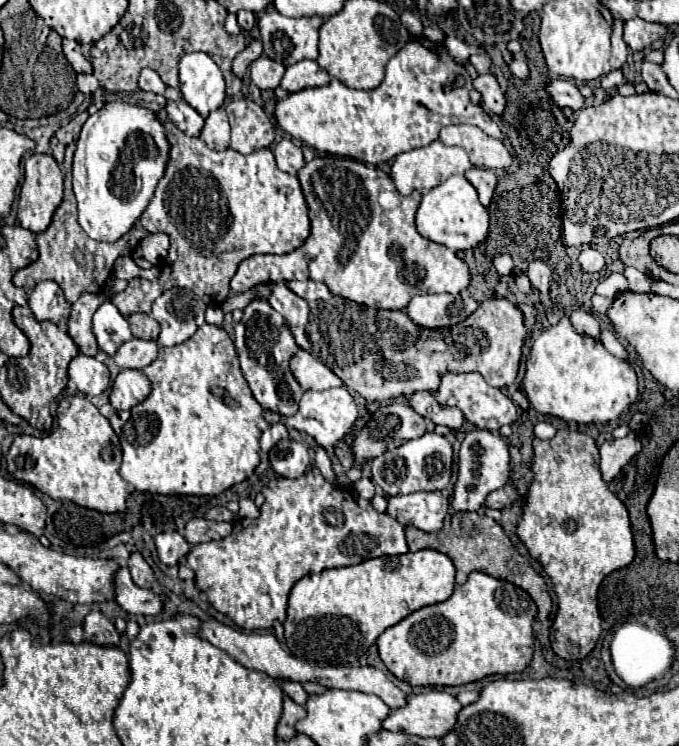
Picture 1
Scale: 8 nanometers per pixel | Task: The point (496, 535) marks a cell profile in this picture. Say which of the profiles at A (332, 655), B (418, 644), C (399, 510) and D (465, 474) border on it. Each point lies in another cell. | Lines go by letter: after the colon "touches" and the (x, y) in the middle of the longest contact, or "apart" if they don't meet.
A: touches (444, 554)
B: touches (508, 582)
C: touches (423, 530)
D: touches (470, 512)

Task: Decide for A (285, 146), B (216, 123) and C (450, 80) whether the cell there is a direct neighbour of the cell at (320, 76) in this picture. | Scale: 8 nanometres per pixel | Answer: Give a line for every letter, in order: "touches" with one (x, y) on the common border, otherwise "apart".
A: apart
B: apart
C: touches (311, 86)

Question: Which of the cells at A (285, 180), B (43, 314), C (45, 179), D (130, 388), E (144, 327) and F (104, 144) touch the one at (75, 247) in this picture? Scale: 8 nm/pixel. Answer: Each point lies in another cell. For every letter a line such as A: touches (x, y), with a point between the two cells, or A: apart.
A: touches (143, 227)
B: touches (54, 282)
C: touches (59, 204)
D: apart
E: apart
F: touches (94, 239)

